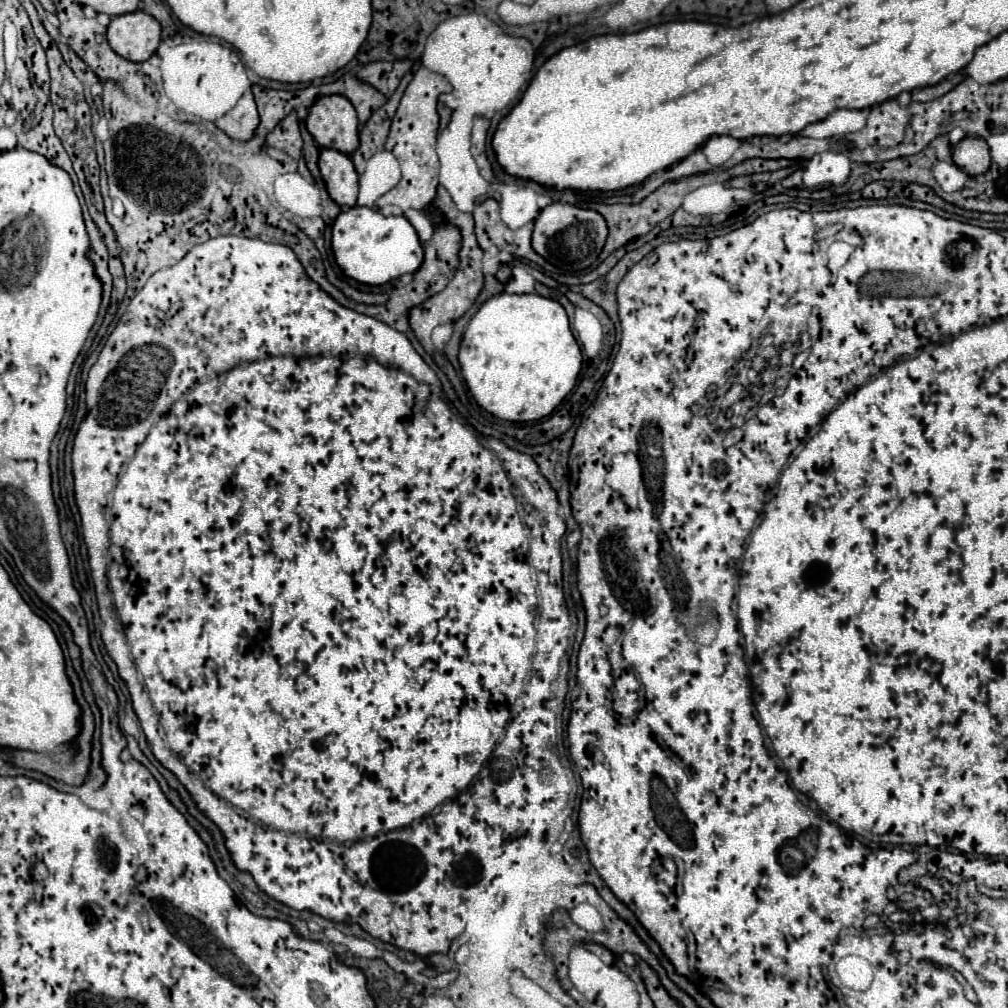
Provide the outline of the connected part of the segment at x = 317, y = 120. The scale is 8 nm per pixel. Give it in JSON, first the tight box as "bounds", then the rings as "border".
{"bounds":[305,95,357,155],"border":[[[343,95],[315,99],[309,107],[305,127],[321,147],[337,149],[345,155],[357,149],[357,113]]]}

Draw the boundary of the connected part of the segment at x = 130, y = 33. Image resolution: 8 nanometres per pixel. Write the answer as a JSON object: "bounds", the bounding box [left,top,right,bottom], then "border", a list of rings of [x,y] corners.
{"bounds":[107,11,161,61],"border":[[[145,11],[125,13],[111,19],[107,41],[117,55],[129,61],[145,61],[161,41],[161,25]]]}

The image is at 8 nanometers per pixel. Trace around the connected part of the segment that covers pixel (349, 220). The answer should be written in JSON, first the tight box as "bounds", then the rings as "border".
{"bounds":[331,207,423,285],"border":[[[351,207],[333,223],[331,249],[339,269],[365,285],[385,285],[407,273],[415,273],[423,263],[423,245],[405,215],[383,217],[369,207]]]}

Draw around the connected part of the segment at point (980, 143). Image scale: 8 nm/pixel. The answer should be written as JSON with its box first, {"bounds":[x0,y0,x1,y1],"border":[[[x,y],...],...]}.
{"bounds":[953,137,989,175],"border":[[[965,137],[953,145],[953,161],[967,175],[983,175],[989,169],[989,145],[981,137]]]}

